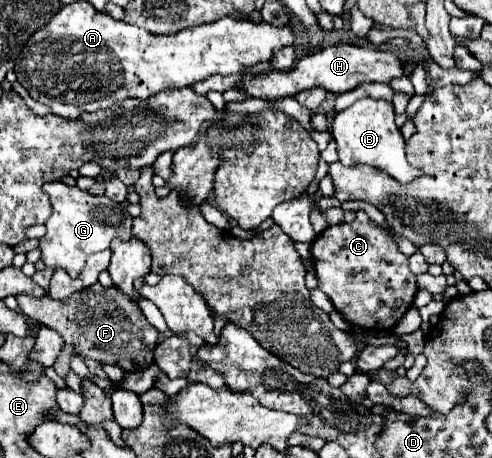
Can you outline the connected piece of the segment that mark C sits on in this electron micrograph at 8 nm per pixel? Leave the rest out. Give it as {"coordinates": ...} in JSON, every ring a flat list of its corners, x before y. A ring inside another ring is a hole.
{"coordinates":[[363,210,351,224,325,228,311,244,311,260,323,290,335,310,353,326,365,330,389,330,413,306,417,278,409,270,409,258,397,250,391,236]]}

